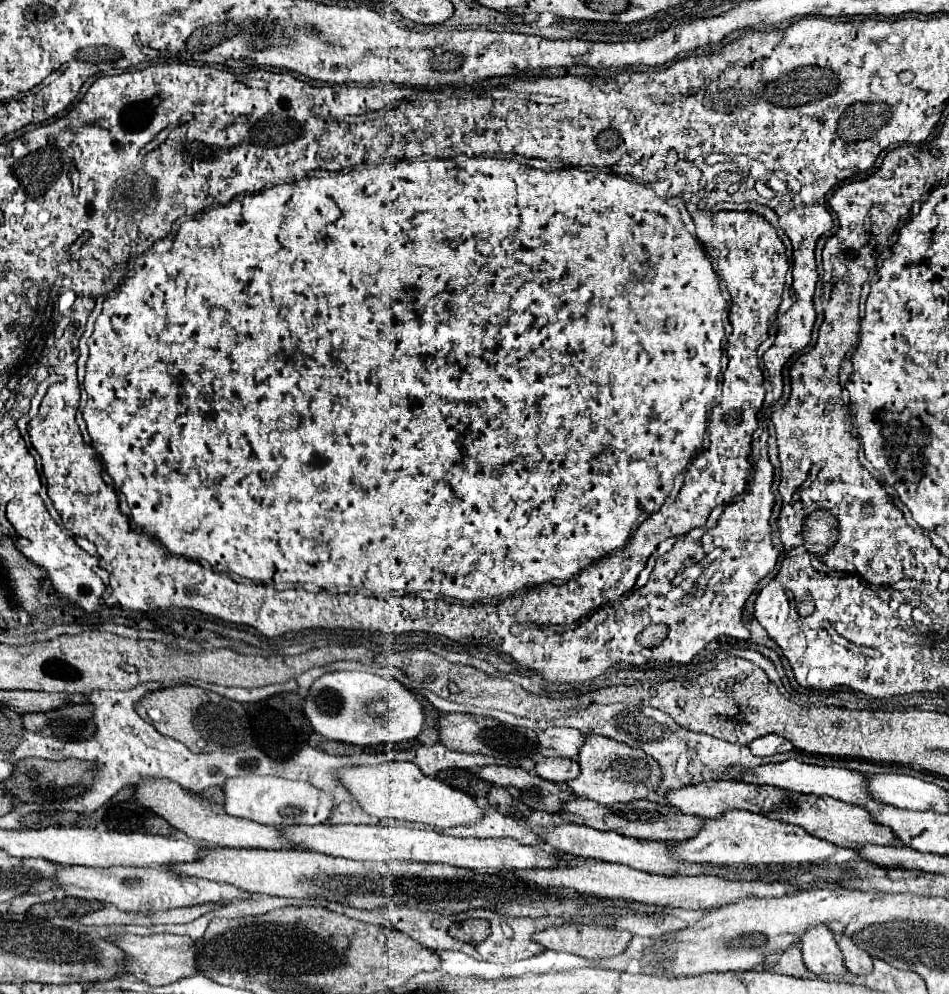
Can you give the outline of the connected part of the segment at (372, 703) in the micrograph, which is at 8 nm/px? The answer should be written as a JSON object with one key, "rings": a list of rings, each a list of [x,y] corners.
{"rings":[[[332,671],[316,679],[304,699],[304,715],[326,739],[352,745],[380,745],[416,739],[424,725],[422,705],[400,681],[364,671]]]}

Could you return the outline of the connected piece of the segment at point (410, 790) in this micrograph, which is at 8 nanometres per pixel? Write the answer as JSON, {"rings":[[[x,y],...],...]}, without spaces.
{"rings":[[[390,761],[390,763],[380,763],[376,767],[358,765],[358,767],[338,769],[338,773],[334,775],[358,801],[362,811],[378,819],[390,819],[390,821],[404,819],[404,821],[416,821],[438,829],[446,829],[454,825],[474,825],[484,815],[484,809],[478,807],[476,799],[472,799],[470,795],[458,789],[452,789],[450,785],[434,777],[426,777],[414,763]]]}

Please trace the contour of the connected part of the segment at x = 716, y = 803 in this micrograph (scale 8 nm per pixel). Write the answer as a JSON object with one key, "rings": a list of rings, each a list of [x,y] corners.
{"rings":[[[722,779],[722,781],[702,781],[698,785],[686,785],[682,789],[672,789],[670,793],[666,793],[666,801],[668,805],[676,807],[682,813],[688,815],[698,815],[698,817],[706,817],[706,819],[714,819],[720,817],[724,811],[728,809],[744,809],[744,811],[752,811],[752,813],[770,813],[774,809],[774,805],[786,801],[788,795],[778,789],[778,787],[768,787],[768,785],[750,785],[750,783],[742,783],[742,781],[732,781],[732,779]]]}

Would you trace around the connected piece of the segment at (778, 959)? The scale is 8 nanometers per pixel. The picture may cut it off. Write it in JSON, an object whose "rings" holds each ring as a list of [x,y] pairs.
{"rings":[[[790,947],[782,953],[772,953],[770,957],[766,957],[766,965],[772,973],[794,975],[794,977],[802,977],[806,971],[806,965],[802,961],[802,953],[798,947]]]}

